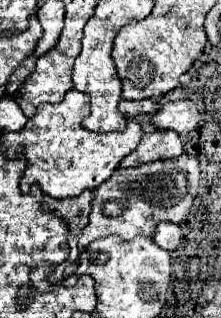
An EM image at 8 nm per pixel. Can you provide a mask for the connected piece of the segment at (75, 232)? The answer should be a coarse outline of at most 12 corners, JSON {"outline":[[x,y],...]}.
{"outline":[[95,189],[67,199],[45,199],[45,209],[69,223],[69,261],[79,257],[77,237],[91,215]]}

